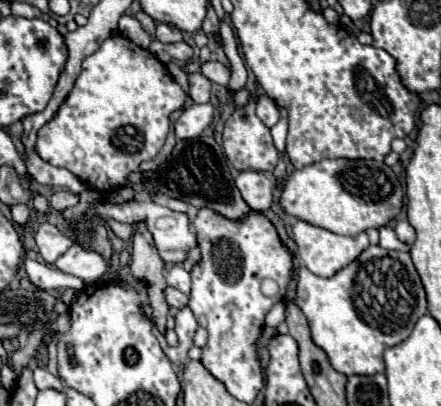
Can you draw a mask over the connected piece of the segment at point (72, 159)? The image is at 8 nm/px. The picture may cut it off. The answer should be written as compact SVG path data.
M115 35L105 39L99 51L83 61L83 71L77 77L75 87L55 117L39 129L35 151L49 165L69 169L85 183L85 187L99 193L111 193L125 187L125 183L129 183L129 173L161 151L171 125L169 115L183 107L183 103L185 93L167 73L165 65L157 61L157 57L147 49L135 45L131 39Z

